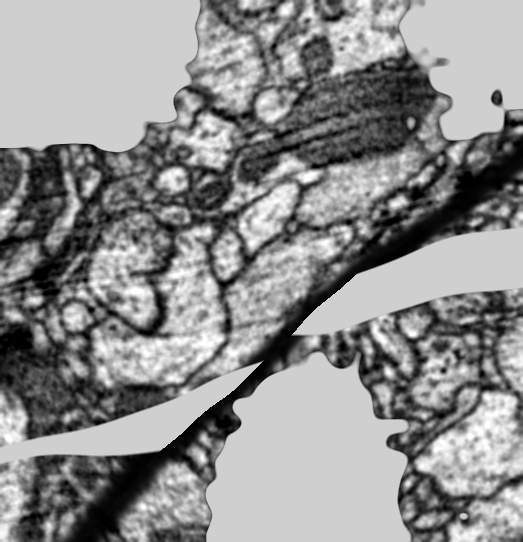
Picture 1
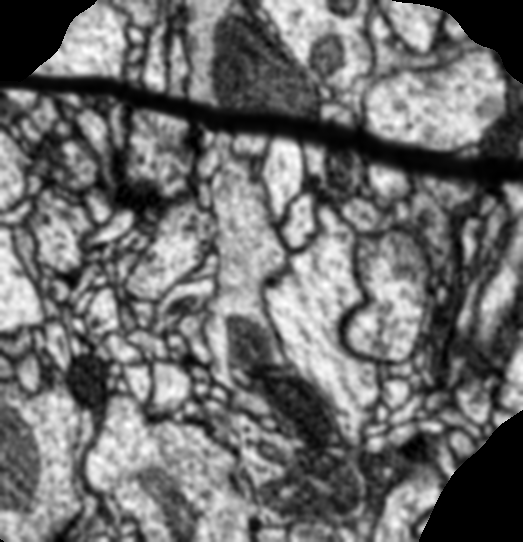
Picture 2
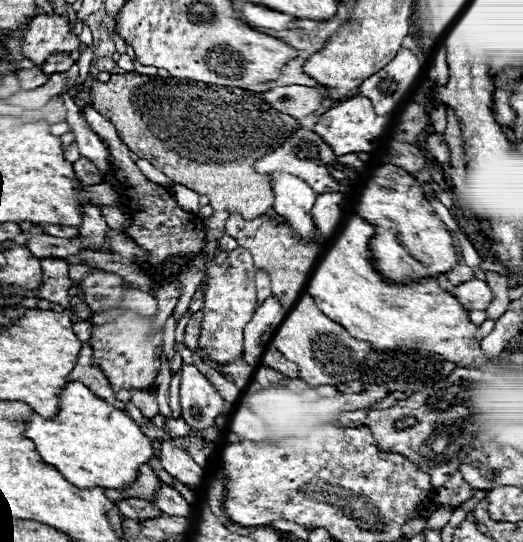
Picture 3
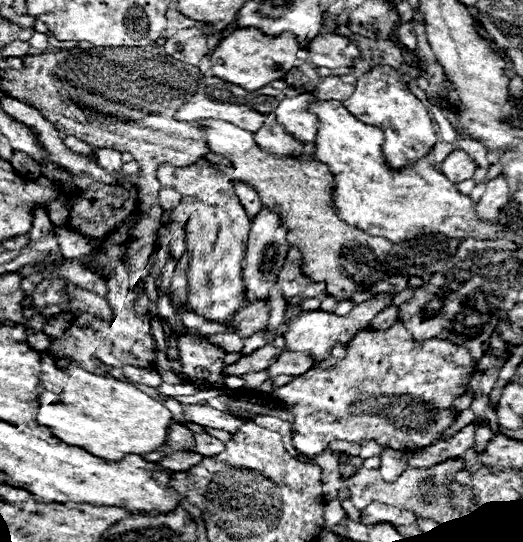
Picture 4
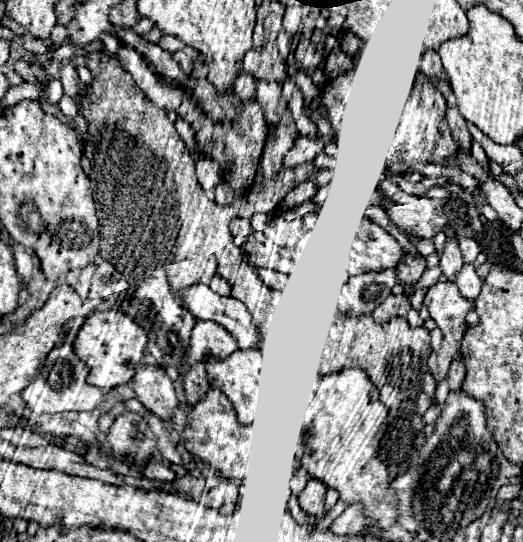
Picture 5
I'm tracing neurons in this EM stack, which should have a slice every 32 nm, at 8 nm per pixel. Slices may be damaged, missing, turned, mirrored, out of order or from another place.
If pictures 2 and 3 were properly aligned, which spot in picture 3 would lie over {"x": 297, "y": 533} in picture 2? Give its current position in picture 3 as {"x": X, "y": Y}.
{"x": 467, "y": 468}

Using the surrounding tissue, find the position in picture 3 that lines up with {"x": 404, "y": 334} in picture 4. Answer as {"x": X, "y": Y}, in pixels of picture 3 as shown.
{"x": 371, "y": 438}

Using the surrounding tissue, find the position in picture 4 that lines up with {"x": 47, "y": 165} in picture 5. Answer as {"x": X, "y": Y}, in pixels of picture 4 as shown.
{"x": 80, "y": 6}

